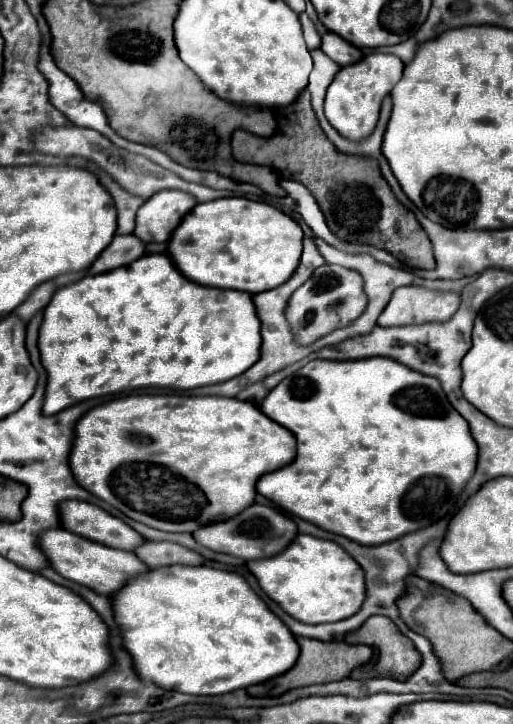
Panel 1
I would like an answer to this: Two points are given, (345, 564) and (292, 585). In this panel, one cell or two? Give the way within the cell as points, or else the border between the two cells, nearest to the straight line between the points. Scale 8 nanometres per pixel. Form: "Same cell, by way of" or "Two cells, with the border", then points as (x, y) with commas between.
Same cell, by way of (313, 575)

